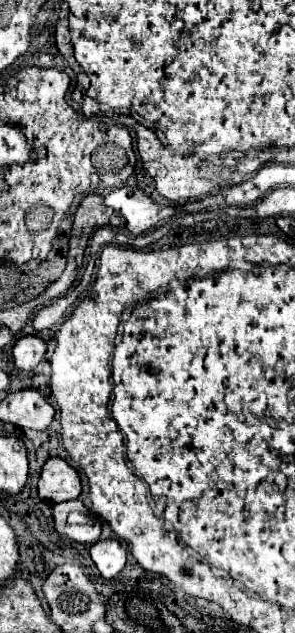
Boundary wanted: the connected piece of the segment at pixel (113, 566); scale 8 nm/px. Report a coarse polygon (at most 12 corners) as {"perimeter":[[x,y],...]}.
{"perimeter":[[117,539],[91,545],[91,559],[105,579],[127,561],[127,545]]}

